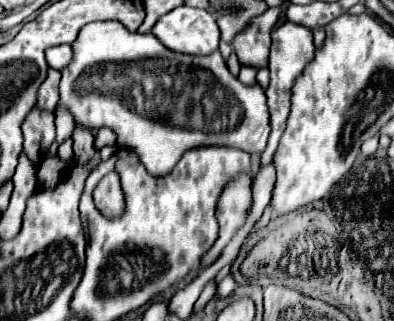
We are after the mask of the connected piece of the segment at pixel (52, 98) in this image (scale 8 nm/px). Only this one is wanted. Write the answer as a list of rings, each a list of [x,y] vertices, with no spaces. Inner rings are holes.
[[[56,69],[48,71],[46,81],[38,89],[38,101],[36,107],[42,111],[54,111],[58,103],[58,83],[60,83],[60,73]]]

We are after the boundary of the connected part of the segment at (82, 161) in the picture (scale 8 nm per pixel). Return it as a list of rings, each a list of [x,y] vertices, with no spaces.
[[[76,127],[72,133],[72,139],[74,139],[74,157],[78,165],[86,165],[98,155],[94,147],[94,133],[90,129]]]

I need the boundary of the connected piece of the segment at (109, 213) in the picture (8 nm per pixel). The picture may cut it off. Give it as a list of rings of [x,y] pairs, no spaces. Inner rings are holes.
[[[110,173],[102,177],[102,181],[94,189],[94,199],[96,207],[106,215],[106,217],[118,217],[124,207],[124,197],[122,197],[122,185],[118,179],[118,173]]]

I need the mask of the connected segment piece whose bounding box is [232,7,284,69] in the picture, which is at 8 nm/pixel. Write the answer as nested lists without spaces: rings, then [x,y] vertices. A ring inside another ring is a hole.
[[[268,7],[262,15],[250,19],[248,25],[234,37],[232,47],[242,65],[252,65],[256,69],[268,67],[270,33],[272,27],[280,21],[282,13],[282,7]]]

